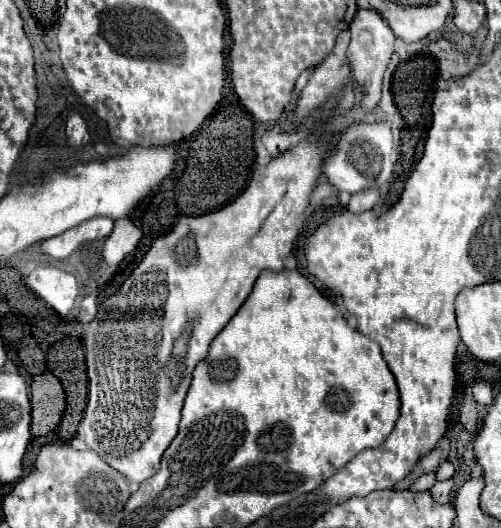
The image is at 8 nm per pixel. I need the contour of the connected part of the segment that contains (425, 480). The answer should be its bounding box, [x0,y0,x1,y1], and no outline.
[411,473,435,491]

